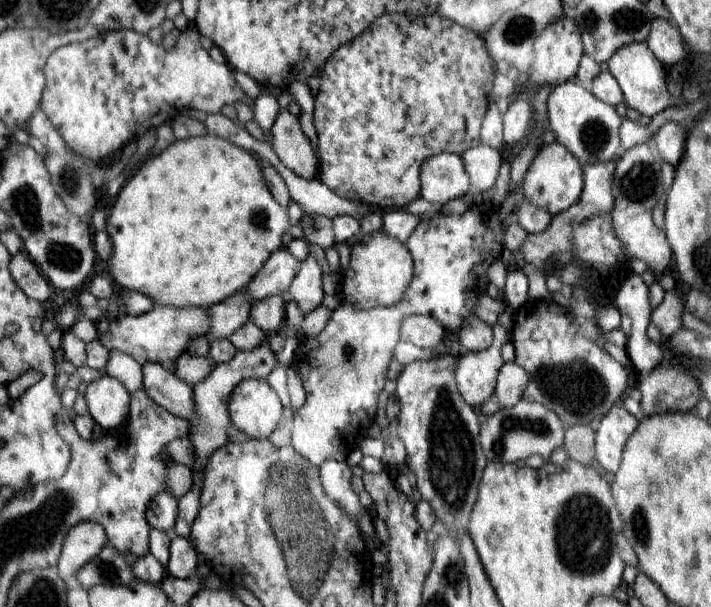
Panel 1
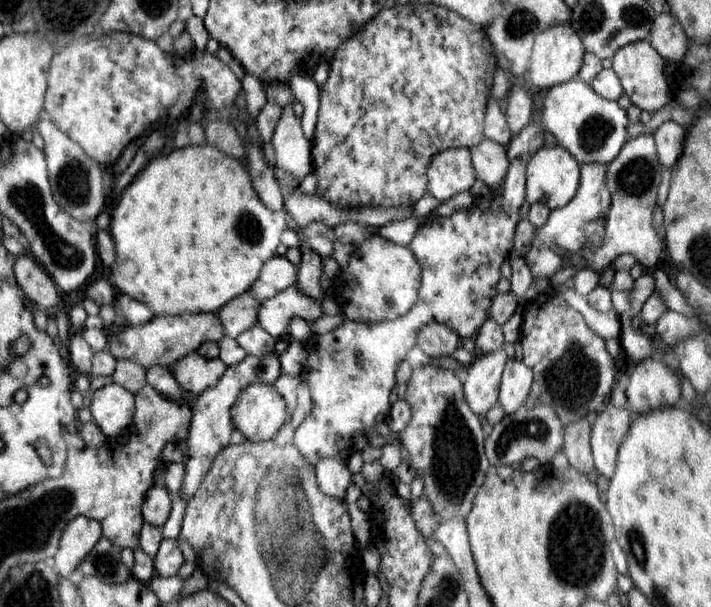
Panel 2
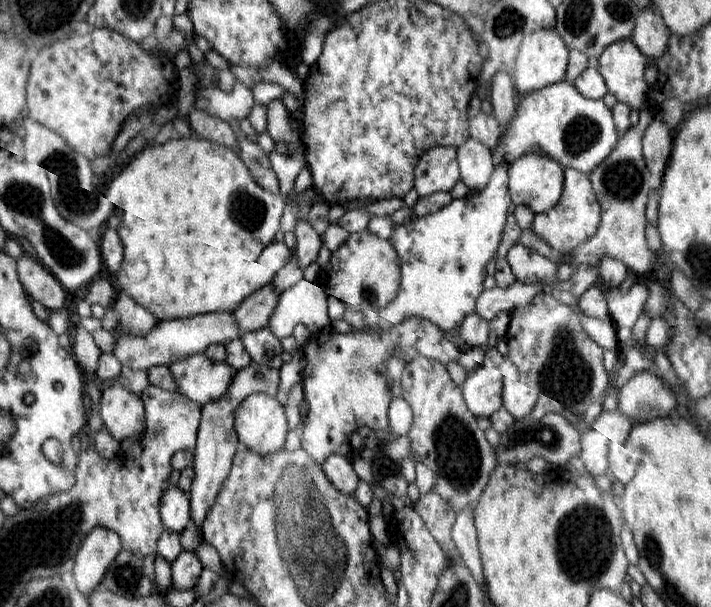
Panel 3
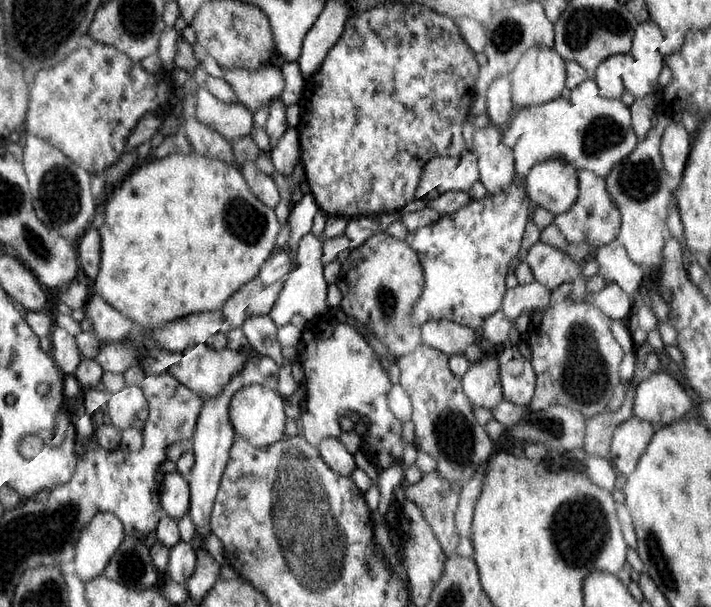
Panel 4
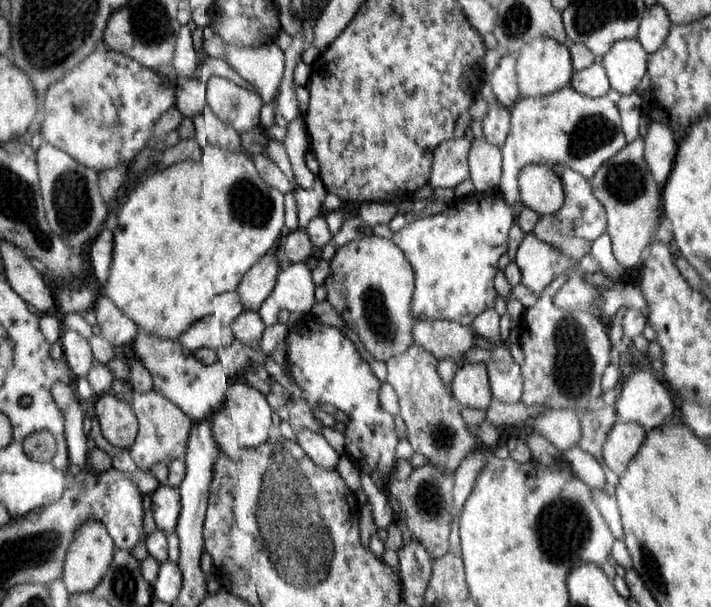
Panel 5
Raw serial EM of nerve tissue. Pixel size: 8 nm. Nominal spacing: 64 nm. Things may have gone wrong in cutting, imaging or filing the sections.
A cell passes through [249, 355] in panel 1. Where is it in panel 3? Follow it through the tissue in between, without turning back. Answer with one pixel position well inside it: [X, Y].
[213, 459]

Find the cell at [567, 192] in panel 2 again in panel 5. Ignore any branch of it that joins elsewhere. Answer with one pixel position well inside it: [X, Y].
[541, 189]

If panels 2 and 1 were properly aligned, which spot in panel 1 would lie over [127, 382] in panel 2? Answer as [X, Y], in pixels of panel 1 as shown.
[122, 378]

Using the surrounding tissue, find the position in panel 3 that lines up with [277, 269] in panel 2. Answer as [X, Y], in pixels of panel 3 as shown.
[273, 255]

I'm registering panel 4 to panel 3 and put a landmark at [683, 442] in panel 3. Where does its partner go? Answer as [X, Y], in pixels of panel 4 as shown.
[703, 441]

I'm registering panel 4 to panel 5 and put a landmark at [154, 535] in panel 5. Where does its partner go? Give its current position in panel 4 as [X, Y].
[163, 519]

